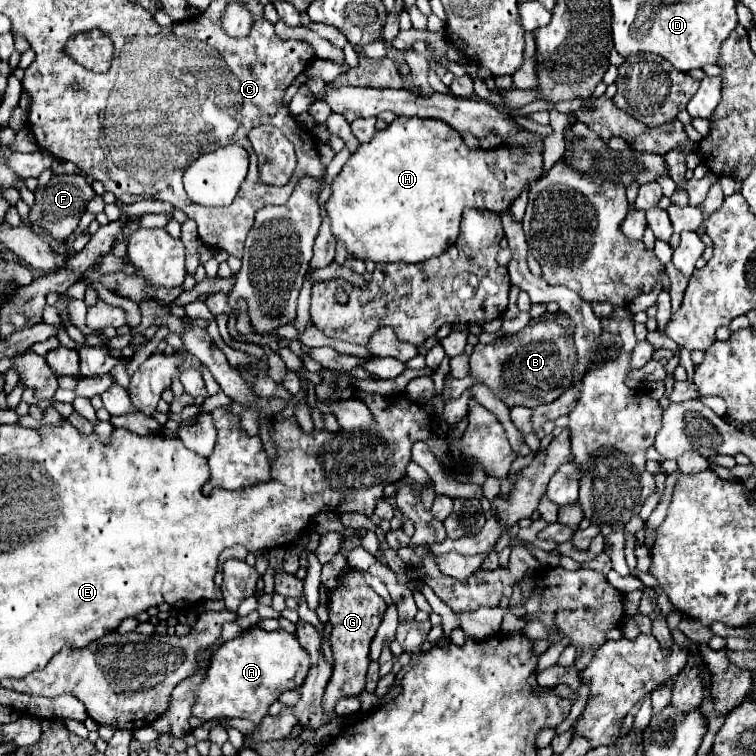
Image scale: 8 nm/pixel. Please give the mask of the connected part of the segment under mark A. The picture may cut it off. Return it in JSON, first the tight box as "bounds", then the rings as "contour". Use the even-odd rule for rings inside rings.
{"bounds":[192,630,308,726],"contour":[[[244,630],[238,638],[224,642],[214,652],[206,680],[196,692],[192,716],[200,720],[246,718],[258,726],[262,718],[268,714],[268,706],[282,692],[302,686],[308,668],[308,654],[304,654],[304,648],[286,630]]]}

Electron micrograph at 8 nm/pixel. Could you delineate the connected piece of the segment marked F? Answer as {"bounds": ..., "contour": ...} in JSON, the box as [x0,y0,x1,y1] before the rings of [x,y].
{"bounds":[30,174,94,240],"contour":[[[62,174],[62,176],[52,176],[50,182],[36,190],[36,204],[30,210],[30,220],[40,222],[42,228],[46,228],[48,234],[52,234],[58,240],[66,240],[72,230],[78,226],[80,216],[86,212],[86,204],[90,198],[94,198],[94,190],[86,184],[84,176],[80,174]]]}

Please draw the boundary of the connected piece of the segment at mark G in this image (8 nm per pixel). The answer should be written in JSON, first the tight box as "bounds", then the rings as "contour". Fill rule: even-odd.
{"bounds":[324,570,386,712],"contour":[[[348,570],[338,576],[336,590],[330,592],[330,642],[332,642],[332,652],[334,652],[334,672],[332,678],[324,690],[324,712],[332,712],[332,706],[336,704],[336,698],[344,696],[360,696],[364,690],[364,676],[368,670],[370,660],[370,644],[372,638],[382,622],[382,616],[386,612],[384,600],[366,584],[364,572],[360,570]]]}

